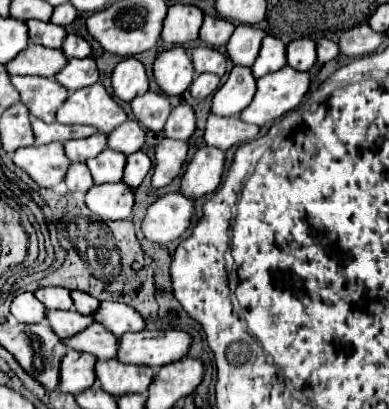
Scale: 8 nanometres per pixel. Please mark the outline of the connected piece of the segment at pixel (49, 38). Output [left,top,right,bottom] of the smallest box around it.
[26,19,66,49]

